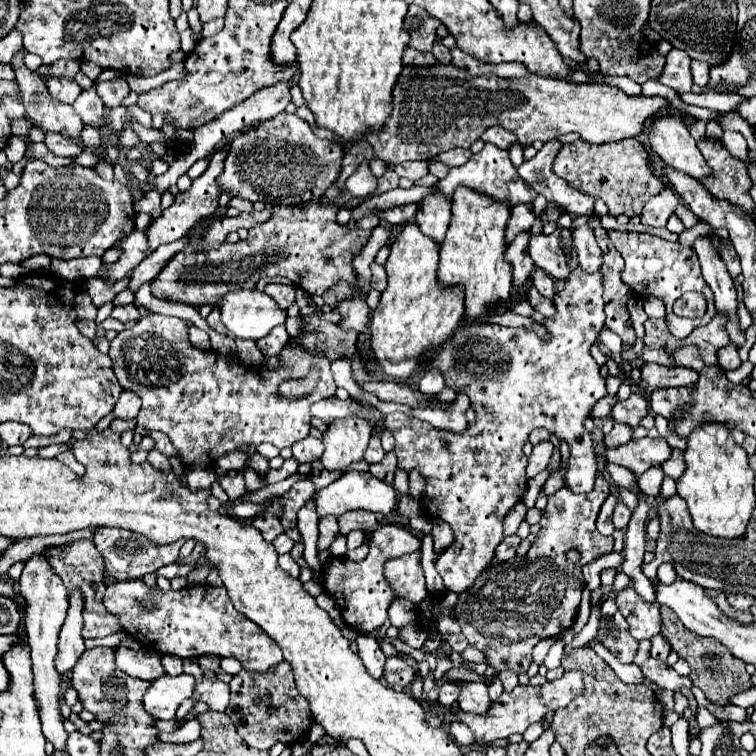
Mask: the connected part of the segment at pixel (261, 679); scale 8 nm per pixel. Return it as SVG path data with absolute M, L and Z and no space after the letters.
M287 661L271 667L271 671L259 675L251 671L239 671L231 683L231 701L225 713L233 721L241 739L255 749L271 749L277 741L293 745L303 743L309 735L313 715L305 697L297 693L293 669Z

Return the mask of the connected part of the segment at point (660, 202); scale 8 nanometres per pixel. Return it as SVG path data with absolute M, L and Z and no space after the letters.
M665 187L657 197L649 199L641 213L641 223L647 227L665 227L667 219L673 215L679 199L671 187Z

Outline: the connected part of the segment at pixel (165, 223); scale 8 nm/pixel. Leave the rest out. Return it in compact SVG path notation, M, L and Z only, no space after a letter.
M229 135L223 141L223 145L213 153L207 171L203 175L199 175L197 179L193 179L193 185L185 193L179 193L175 197L175 203L169 209L165 209L159 219L153 219L151 221L151 225L147 229L147 239L149 239L151 251L153 251L153 247L159 247L161 243L171 243L175 239L183 239L189 233L189 229L193 225L197 225L197 221L201 221L205 217L211 217L215 213L217 203L219 203L219 195L223 193L221 187L219 187L219 183L217 183L217 177L223 173L223 161L225 161L225 157L229 153L229 147L231 147L231 141L233 139L235 139L235 135Z

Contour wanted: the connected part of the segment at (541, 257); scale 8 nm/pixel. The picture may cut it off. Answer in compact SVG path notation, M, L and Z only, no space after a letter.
M555 231L553 235L531 235L529 255L535 261L535 267L543 269L553 279L565 281L571 273L567 257L559 245L559 231Z

